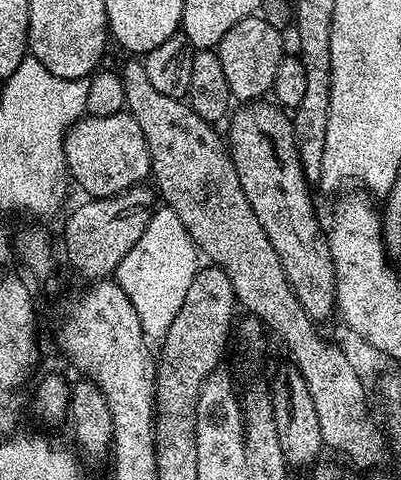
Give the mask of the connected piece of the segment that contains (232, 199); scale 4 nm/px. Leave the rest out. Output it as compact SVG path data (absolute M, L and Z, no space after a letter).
M130 58L120 75L124 82L126 108L144 130L150 151L150 176L157 195L164 199L165 207L172 209L184 222L199 253L211 265L222 268L231 280L234 299L250 312L259 316L263 325L286 332L290 345L297 353L310 390L316 400L322 432L326 440L338 448L353 453L358 464L378 464L384 458L384 442L374 434L372 424L366 420L362 392L346 360L338 351L330 350L314 335L319 327L300 306L284 274L284 266L256 218L256 210L244 198L240 178L227 145L218 137L213 123L196 114L185 99L160 94L148 82L146 65L141 59Z

